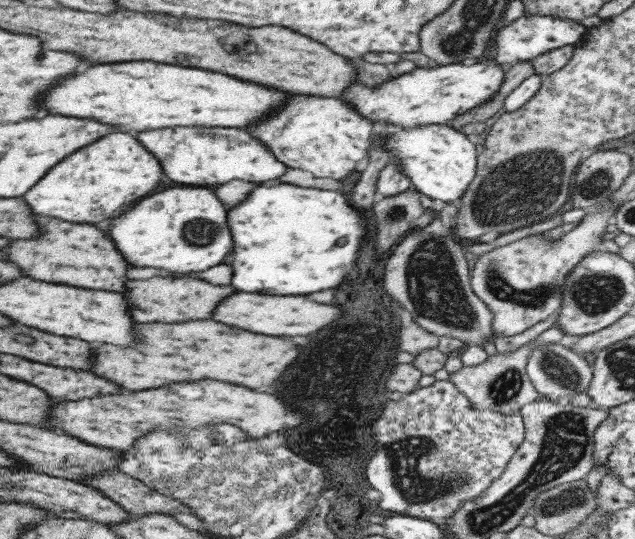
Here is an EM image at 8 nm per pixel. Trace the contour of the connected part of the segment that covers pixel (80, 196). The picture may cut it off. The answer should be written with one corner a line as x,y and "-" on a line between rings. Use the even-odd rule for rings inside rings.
109,133
93,145
71,153
65,161
59,161
55,169
49,169
47,175
23,195
23,201
35,216
45,215
71,223
97,223
117,215
125,205
151,195
159,181
161,167
151,153
127,133

